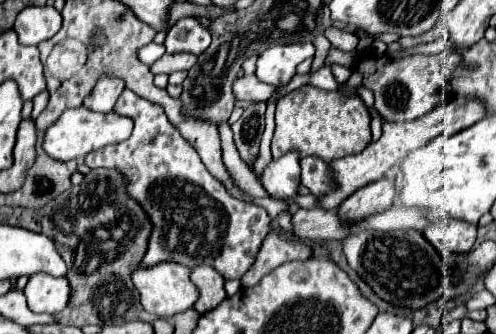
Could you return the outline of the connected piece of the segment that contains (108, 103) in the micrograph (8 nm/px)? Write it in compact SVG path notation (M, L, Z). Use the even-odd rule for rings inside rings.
M104 78L100 80L94 90L90 92L90 96L86 96L84 100L84 108L92 110L92 112L102 112L102 114L108 114L112 112L118 96L122 94L124 90L124 84L122 80L110 80L110 78Z

